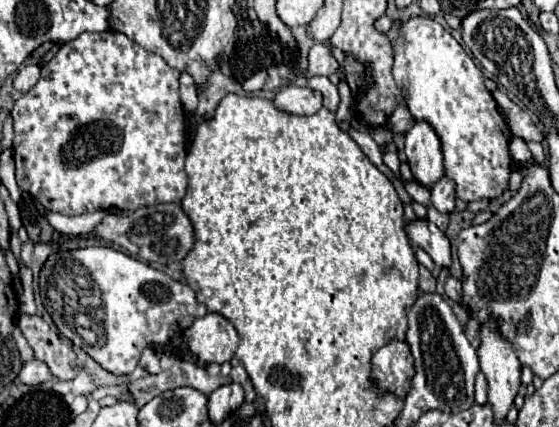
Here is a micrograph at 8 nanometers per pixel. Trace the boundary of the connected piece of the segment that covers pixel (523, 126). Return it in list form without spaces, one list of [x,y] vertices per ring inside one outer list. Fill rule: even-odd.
[[[493,92],[497,104],[499,104],[499,110],[503,112],[503,116],[507,118],[507,124],[509,124],[509,130],[513,132],[513,136],[517,138],[523,138],[525,142],[529,140],[535,140],[535,142],[541,142],[541,132],[537,130],[537,126],[531,122],[529,114],[525,110],[521,110],[515,102],[511,102],[503,92]]]

